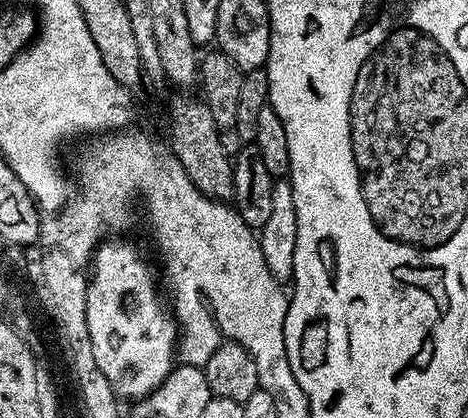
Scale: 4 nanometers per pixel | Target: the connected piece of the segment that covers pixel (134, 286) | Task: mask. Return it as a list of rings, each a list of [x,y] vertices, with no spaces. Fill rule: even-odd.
[[[119,240],[115,244],[115,252],[103,251],[96,251],[89,261],[91,272],[89,268],[85,302],[89,342],[93,358],[101,374],[105,374],[105,378],[113,386],[115,395],[124,401],[138,402],[153,390],[157,390],[157,386],[161,386],[161,382],[165,382],[165,378],[171,373],[177,356],[177,324],[165,300],[163,305],[163,300],[155,289],[155,272],[151,269],[146,254],[137,245]]]

